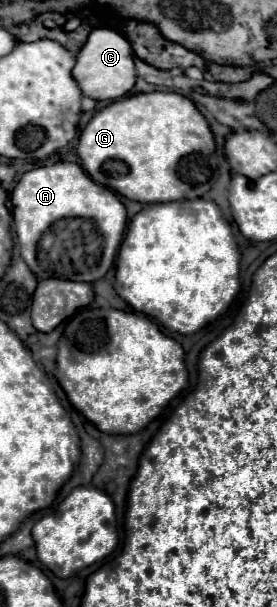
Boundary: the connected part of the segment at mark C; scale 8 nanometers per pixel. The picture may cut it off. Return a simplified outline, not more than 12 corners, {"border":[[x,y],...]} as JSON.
{"border":[[95,28],[71,74],[83,96],[117,100],[135,86],[129,40]]}

